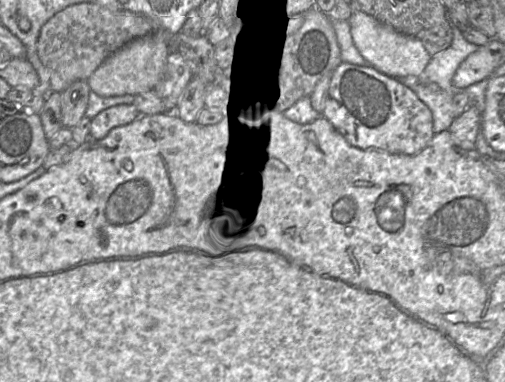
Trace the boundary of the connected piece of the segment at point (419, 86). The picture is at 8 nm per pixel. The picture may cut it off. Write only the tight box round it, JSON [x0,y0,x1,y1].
[392,26,480,134]

